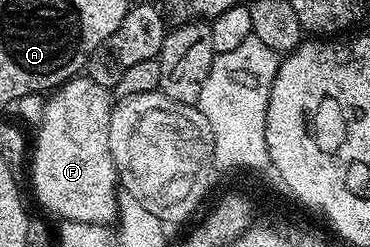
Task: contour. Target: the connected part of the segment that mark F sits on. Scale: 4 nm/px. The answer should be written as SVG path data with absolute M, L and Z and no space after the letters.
M76 77L68 79L67 82L58 88L48 99L51 100L43 107L43 120L39 123L39 136L36 137L35 143L33 139L33 159L35 155L35 164L33 164L32 167L30 164L29 167L29 179L31 175L31 183L35 186L35 195L39 198L40 205L43 206L45 210L52 211L55 215L60 215L58 218L63 221L73 223L101 223L104 225L114 224L119 214L119 195L117 194L119 174L115 172L113 157L109 153L109 117L111 116L111 108L113 106L112 92L106 87L97 85L97 81L86 77Z

